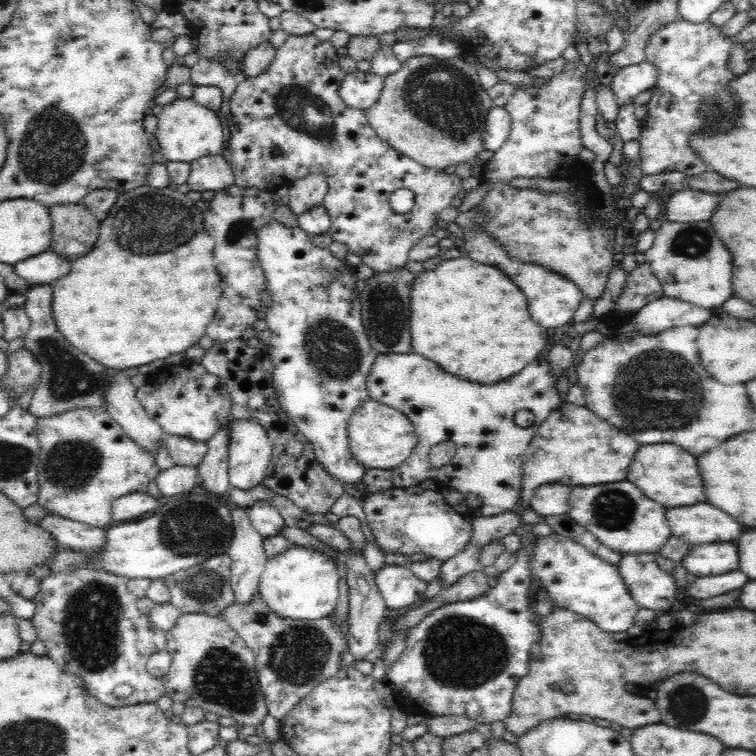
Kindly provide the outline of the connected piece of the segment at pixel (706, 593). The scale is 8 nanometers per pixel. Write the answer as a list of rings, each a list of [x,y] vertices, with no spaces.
[[[732,570],[728,574],[698,578],[696,582],[690,584],[688,594],[690,594],[690,598],[704,600],[704,598],[712,598],[712,596],[720,596],[720,594],[726,594],[730,590],[736,590],[746,582],[748,582],[746,574],[742,574],[740,570]]]

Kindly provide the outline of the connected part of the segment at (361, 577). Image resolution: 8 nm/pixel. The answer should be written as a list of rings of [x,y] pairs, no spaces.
[[[348,555],[348,612],[347,626],[345,633],[347,640],[347,650],[353,656],[353,662],[364,660],[376,647],[379,646],[378,626],[382,622],[384,610],[387,606],[382,598],[376,583],[374,582],[375,571],[367,566],[365,558],[357,558]]]

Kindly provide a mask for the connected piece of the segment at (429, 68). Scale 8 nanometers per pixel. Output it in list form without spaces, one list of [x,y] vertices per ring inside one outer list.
[[[414,55],[402,62],[400,68],[384,78],[383,88],[376,102],[365,111],[365,115],[376,131],[376,134],[387,142],[394,150],[399,150],[409,158],[413,158],[422,166],[443,169],[456,166],[460,162],[470,162],[473,166],[472,176],[479,180],[483,172],[484,162],[478,159],[482,148],[482,132],[484,132],[485,116],[492,106],[490,97],[479,83],[476,66],[462,57],[438,59],[424,55]]]

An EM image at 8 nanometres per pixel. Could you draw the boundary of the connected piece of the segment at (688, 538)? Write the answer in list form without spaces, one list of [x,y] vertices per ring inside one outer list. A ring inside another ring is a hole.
[[[702,502],[694,506],[670,508],[666,510],[666,520],[670,524],[672,536],[688,544],[730,542],[742,534],[740,522]]]

